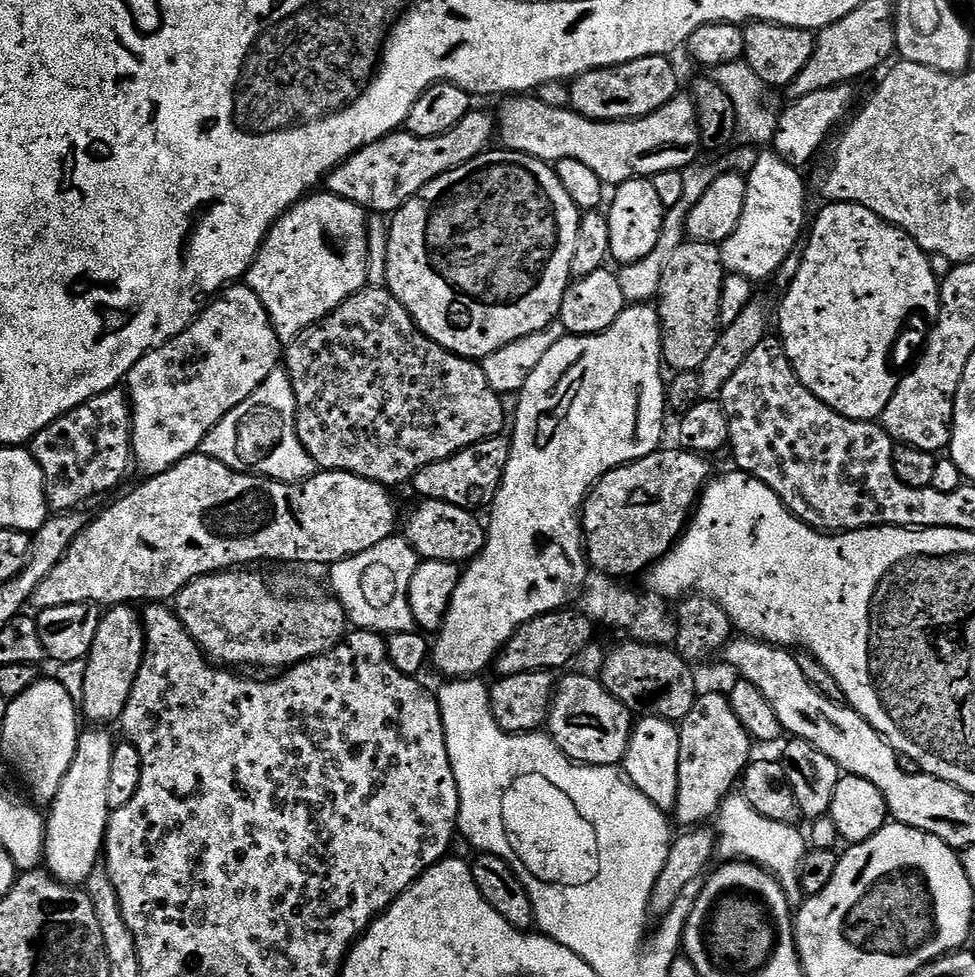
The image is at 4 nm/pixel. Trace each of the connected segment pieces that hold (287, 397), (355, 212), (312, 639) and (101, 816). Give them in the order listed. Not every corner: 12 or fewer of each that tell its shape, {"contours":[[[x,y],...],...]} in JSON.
{"contours":[[[277,370],[210,430],[203,455],[298,484],[318,469]],[[324,190],[268,231],[246,286],[281,345],[369,283],[368,220]],[[199,576],[174,611],[207,659],[293,668],[350,628],[329,589]],[[88,726],[46,808],[43,867],[87,885],[108,829],[117,741]]]}

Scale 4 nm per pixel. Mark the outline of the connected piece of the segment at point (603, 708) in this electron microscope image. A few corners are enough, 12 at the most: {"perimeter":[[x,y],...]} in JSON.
{"perimeter":[[595,675],[555,685],[546,728],[573,762],[616,766],[633,713]]}

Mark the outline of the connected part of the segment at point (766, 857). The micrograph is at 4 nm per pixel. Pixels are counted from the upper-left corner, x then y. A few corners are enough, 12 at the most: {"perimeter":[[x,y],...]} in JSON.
{"perimeter":[[740,794],[718,813],[721,861],[759,864],[801,891],[806,836]]}

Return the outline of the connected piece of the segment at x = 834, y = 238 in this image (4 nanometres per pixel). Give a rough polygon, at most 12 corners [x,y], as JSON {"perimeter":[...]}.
{"perimeter":[[828,202],[783,293],[792,369],[879,421],[932,272],[901,228]]}

